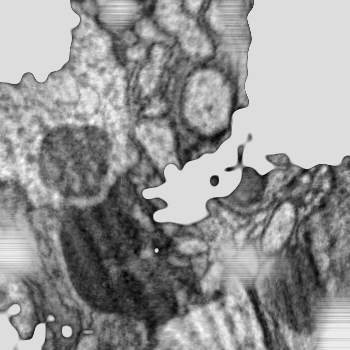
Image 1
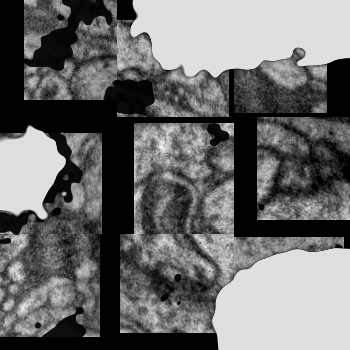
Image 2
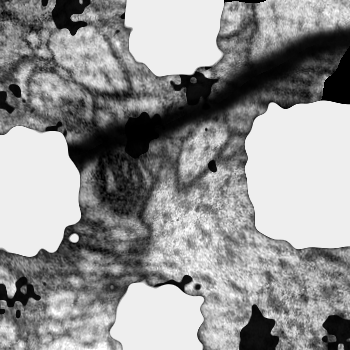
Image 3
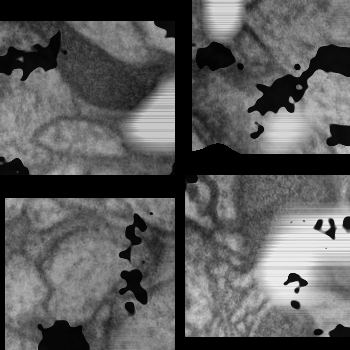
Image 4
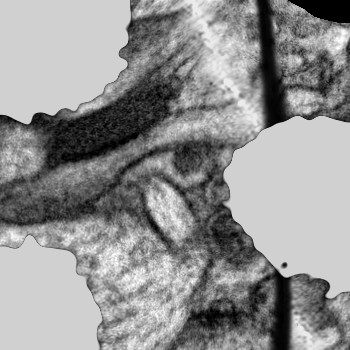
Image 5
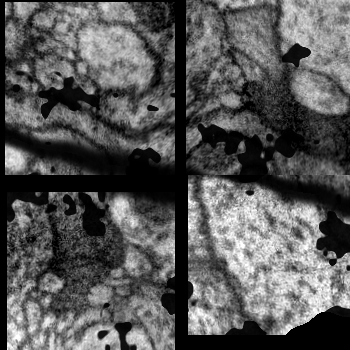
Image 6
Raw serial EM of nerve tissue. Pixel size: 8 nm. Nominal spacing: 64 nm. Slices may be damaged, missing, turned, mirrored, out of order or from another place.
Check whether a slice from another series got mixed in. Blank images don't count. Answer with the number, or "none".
1

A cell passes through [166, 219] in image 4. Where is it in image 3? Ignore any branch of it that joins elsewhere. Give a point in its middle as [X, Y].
[87, 56]

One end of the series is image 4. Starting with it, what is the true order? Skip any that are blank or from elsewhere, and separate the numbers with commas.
4, 2, 5, 6, 3

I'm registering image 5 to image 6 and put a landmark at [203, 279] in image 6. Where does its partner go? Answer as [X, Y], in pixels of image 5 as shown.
[206, 334]

